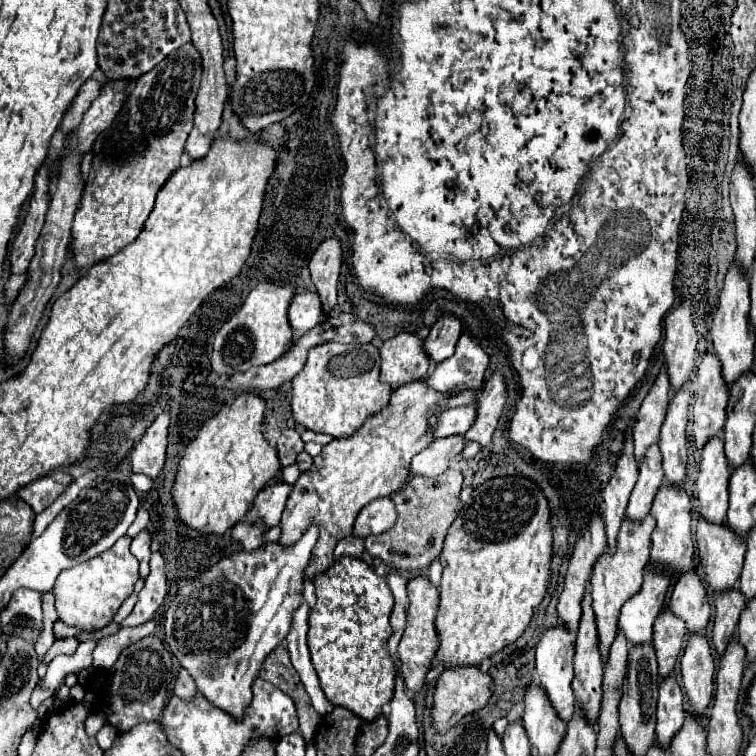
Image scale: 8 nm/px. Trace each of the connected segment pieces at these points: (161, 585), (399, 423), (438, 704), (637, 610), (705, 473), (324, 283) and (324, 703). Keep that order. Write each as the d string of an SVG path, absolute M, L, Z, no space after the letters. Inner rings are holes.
M154 552L150 558L150 574L146 578L144 588L138 594L138 602L132 614L120 626L140 626L152 620L154 612L162 606L166 592L168 592L168 584L164 574L164 558L160 552Z
M408 382L400 386L380 414L368 418L354 436L334 438L322 448L322 454L314 458L312 472L300 474L280 520L280 542L284 542L284 546L294 544L310 524L316 522L320 526L320 538L312 550L306 578L314 578L334 562L336 544L352 534L356 514L360 514L366 504L394 494L408 482L408 466L414 454L434 442L432 430L440 418L442 404L452 396L452 392L444 394L432 390L426 382Z
M452 666L452 668L444 670L442 676L438 678L436 692L434 692L432 716L434 716L436 730L444 732L444 730L452 728L462 716L484 708L492 696L492 688L494 688L492 676L488 672L482 672L480 666Z
M660 570L644 572L644 584L620 610L618 628L632 646L642 646L652 640L654 620L664 608L664 598L670 586L670 576Z
M712 438L702 450L696 496L700 516L710 524L724 524L728 512L728 480L730 466L724 456L722 438Z
M332 236L324 240L310 258L310 276L322 298L322 306L326 312L336 306L336 286L342 268L342 256L344 252L340 238Z
M304 602L300 606L300 610L294 612L294 618L292 618L292 628L290 628L290 634L286 636L286 648L290 652L290 658L292 658L292 664L294 668L298 670L300 674L300 680L312 700L312 706L316 708L316 712L320 716L326 716L334 710L334 704L324 696L322 688L320 688L320 680L316 676L316 670L312 666L312 658L310 658L310 650L308 650L308 644L306 644L306 632L308 632L308 602Z

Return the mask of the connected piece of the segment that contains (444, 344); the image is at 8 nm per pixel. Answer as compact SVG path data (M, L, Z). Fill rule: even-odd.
M442 314L426 338L426 352L434 362L444 362L454 354L454 346L462 334L462 324L454 314Z

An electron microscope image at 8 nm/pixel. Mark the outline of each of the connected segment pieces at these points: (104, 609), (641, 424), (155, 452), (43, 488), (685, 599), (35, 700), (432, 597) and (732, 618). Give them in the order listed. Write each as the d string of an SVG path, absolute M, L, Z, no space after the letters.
M130 536L120 538L112 550L106 550L104 554L98 554L96 558L90 558L88 562L82 562L80 566L62 570L56 586L54 586L54 606L58 612L58 618L68 626L78 626L86 632L102 630L108 626L122 602L134 592L134 584L140 578L138 574L138 560L130 552Z
M662 368L652 390L648 392L648 396L644 398L644 402L640 406L638 422L632 430L632 434L634 434L634 456L636 456L638 464L644 460L646 448L658 442L660 426L664 424L664 410L668 408L668 402L670 402L668 394L670 394L670 384L668 384L666 370Z
M158 414L154 422L146 428L144 436L136 442L130 458L132 458L132 472L146 474L156 478L164 466L166 458L166 444L168 444L168 414Z
M54 470L38 482L30 482L28 486L24 486L18 496L26 500L36 514L40 514L72 484L72 480L74 478L66 470Z
M694 570L680 574L668 608L672 614L684 620L688 634L696 634L708 626L710 604L708 604L706 588Z
M39 682L34 688L34 691L32 692L32 696L30 699L30 705L34 710L37 710L37 707L39 707L44 699L50 698L54 696L54 692L42 688L39 686Z
M414 576L408 582L408 598L410 598L408 624L406 624L404 636L398 644L398 658L402 662L402 676L404 676L406 686L414 694L418 694L424 688L426 674L428 674L432 658L436 656L436 650L438 650L438 634L436 634L436 624L434 624L436 612L438 612L438 588L434 588L426 576Z
M734 588L730 592L718 594L714 606L716 606L716 618L714 618L714 628L712 628L712 642L716 646L718 656L722 656L728 644L734 640L734 630L746 606L746 598Z

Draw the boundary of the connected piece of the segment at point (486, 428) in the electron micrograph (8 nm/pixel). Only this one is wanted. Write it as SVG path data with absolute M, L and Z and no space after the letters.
M500 370L492 372L492 376L488 378L484 392L478 398L478 416L474 426L464 434L464 438L476 440L482 446L488 446L488 442L492 440L496 428L498 428L498 420L502 416L502 410L506 408L508 402L508 390L506 390L506 378Z

